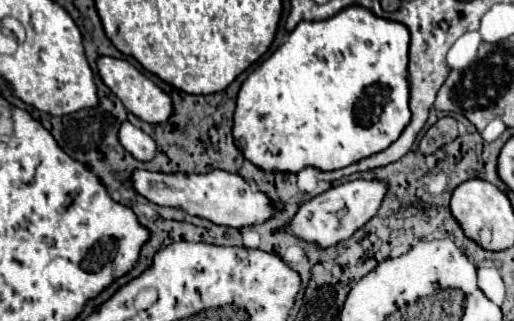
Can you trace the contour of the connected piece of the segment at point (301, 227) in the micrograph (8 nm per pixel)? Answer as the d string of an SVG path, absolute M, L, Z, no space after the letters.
M352 180L352 182L344 182L340 186L334 186L318 196L314 196L312 200L304 202L298 206L298 212L294 214L294 218L286 224L284 230L292 232L292 236L304 240L304 242L314 242L320 248L330 248L336 246L338 242L350 238L358 228L362 228L380 208L382 198L386 194L386 184L380 180Z

